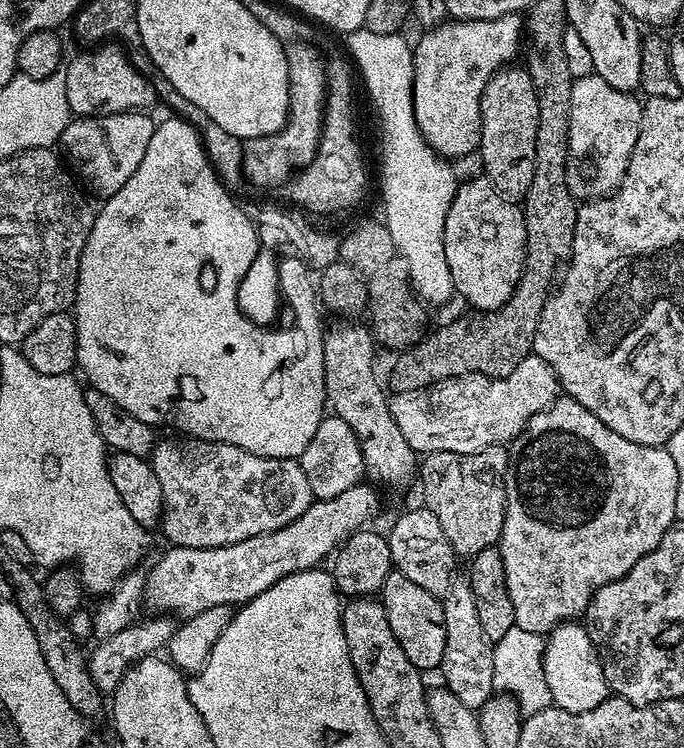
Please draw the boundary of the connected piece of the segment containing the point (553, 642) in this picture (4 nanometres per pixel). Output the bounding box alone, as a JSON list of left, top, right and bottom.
[543,622,610,712]

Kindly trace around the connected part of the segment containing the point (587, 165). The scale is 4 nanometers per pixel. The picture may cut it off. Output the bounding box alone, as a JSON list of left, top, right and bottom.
[568,74,644,196]

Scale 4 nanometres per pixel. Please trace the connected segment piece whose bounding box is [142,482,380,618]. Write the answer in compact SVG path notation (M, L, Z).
M361 482L350 486L350 490L342 490L342 494L334 498L313 499L312 505L298 514L294 522L266 534L254 534L254 538L242 538L242 542L230 546L165 547L152 569L147 569L143 607L148 607L147 611L152 614L175 614L185 618L207 607L244 604L274 582L327 561L347 536L361 531L367 525L364 523L379 510L380 496L375 491L379 492L371 483Z

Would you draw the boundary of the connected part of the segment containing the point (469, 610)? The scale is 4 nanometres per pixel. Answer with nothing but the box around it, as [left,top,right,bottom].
[438,579,494,709]

